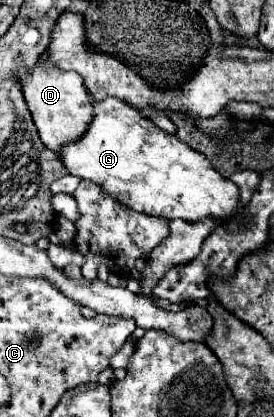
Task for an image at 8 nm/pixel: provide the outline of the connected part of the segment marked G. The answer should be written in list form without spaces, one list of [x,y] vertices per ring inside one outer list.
[[[106,98],[102,102],[96,102],[94,114],[96,116],[88,132],[76,144],[66,144],[62,148],[60,160],[64,162],[70,174],[96,182],[118,202],[126,204],[128,208],[136,212],[160,216],[166,220],[180,218],[186,222],[198,222],[204,218],[214,218],[224,226],[230,220],[238,220],[238,216],[242,216],[238,186],[234,186],[232,180],[224,178],[204,154],[190,148],[176,136],[160,130],[154,122],[150,122],[140,112],[136,112],[132,106],[126,106],[120,100]]]

